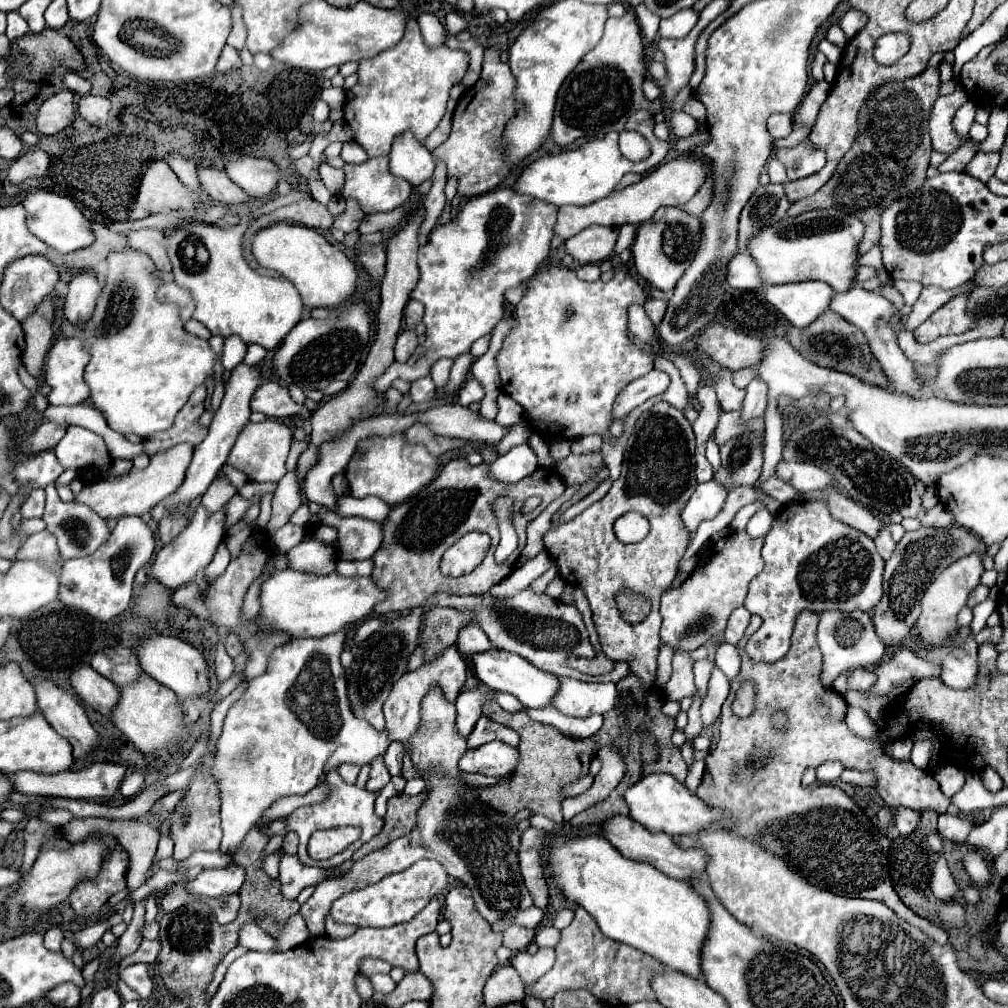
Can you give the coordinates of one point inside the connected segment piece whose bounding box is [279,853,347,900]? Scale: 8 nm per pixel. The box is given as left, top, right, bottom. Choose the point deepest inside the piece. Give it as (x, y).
(293, 877)

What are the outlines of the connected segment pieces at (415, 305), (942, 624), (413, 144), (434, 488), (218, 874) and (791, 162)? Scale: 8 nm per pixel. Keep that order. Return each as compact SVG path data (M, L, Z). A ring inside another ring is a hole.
M411 299L405 307L405 321L419 321L421 317L423 317L423 305Z
M971 553L951 563L947 569L943 569L939 577L929 585L929 589L923 595L921 617L915 623L915 631L923 643L939 645L947 639L947 635L953 635L957 631L957 613L965 607L967 595L979 585L981 573L983 573L981 557L977 553Z
M411 131L395 137L389 153L389 171L395 177L403 177L417 187L433 175L433 169L435 163L429 149L417 141Z
M451 459L441 469L439 477L429 483L427 491L421 489L417 495L413 495L405 503L399 503L391 509L391 513L387 515L387 523L383 521L383 547L379 547L379 551L373 555L371 579L381 591L387 593L387 597L373 607L375 615L415 609L435 591L449 591L457 595L483 593L483 591L489 591L493 585L497 585L501 579L505 579L513 571L517 557L521 555L525 547L525 525L531 519L535 519L551 501L563 495L565 483L555 471L543 469L543 467L539 467L535 473L531 473L529 477L523 477L521 481L513 485L491 479L487 471L489 471L489 463L469 465L465 459ZM495 495L505 495L513 499L513 525L519 535L519 547L501 565L495 565L493 561L493 551L499 543L499 521L497 521L497 515L493 513ZM531 495L541 497L541 505L533 513L521 515L519 507ZM469 531L487 533L491 537L491 547L487 551L487 557L483 559L479 567L475 567L475 571L463 577L457 577L457 579L443 577L439 573L439 561L443 551L449 549L453 541L461 539Z
M227 865L223 869L203 869L195 881L187 883L191 893L207 895L207 897L221 897L227 893L237 893L245 881L245 869L241 865Z
M803 141L795 147L783 147L775 153L775 157L785 165L789 181L809 177L825 165L825 151L819 151L809 141Z

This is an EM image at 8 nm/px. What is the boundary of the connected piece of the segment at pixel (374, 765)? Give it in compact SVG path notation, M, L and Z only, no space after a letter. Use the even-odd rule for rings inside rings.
M381 755L381 757L375 757L375 759L371 761L371 773L369 773L367 789L369 789L369 791L383 789L383 787L389 783L389 779L391 779L391 775L389 775L389 771L385 769L383 755Z

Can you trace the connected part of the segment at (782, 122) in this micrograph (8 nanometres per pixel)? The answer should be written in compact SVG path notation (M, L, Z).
M773 113L767 121L767 131L773 135L773 139L781 139L781 137L787 137L793 129L793 121L791 121L791 115L785 115L785 113Z

